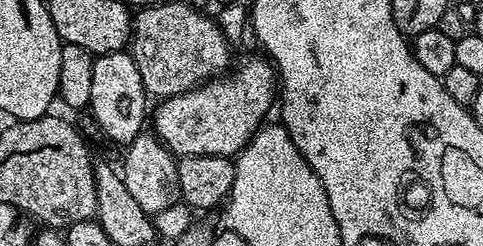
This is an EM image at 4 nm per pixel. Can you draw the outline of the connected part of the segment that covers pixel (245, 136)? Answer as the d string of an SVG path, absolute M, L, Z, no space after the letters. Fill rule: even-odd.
M258 56L245 58L239 66L236 64L230 71L196 85L188 93L158 102L159 110L153 113L153 132L170 153L176 158L193 155L234 158L247 146L259 126L268 120L271 104L277 101L277 70L266 56Z

